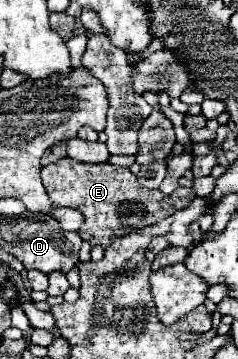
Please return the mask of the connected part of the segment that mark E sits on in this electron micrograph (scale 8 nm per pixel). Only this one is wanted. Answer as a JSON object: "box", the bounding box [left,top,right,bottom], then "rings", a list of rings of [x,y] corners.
{"box":[41,157,195,247],"rings":[[[63,157],[51,165],[45,165],[41,169],[41,179],[55,205],[67,205],[85,215],[79,237],[91,247],[109,247],[109,243],[117,237],[153,225],[177,209],[189,207],[195,199],[191,187],[177,187],[171,195],[163,195],[159,189],[139,187],[135,175],[125,167],[115,167],[109,163],[81,163],[71,157]]]}

